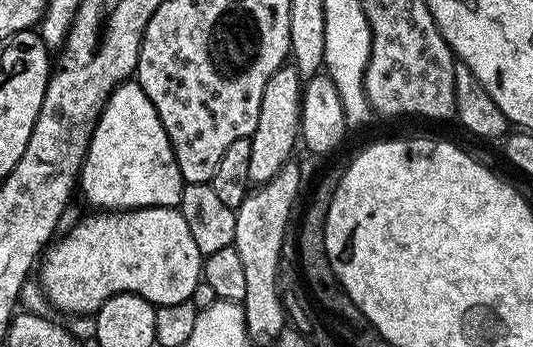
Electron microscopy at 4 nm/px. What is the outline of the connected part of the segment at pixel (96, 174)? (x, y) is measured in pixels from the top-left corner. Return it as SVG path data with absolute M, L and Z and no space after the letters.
M137 80L123 81L112 91L92 131L92 139L82 161L80 193L86 196L88 204L94 205L90 207L98 211L125 211L157 205L178 207L182 204L183 184L180 167L172 151L172 143L156 115L156 107L152 107L148 95L144 95Z

